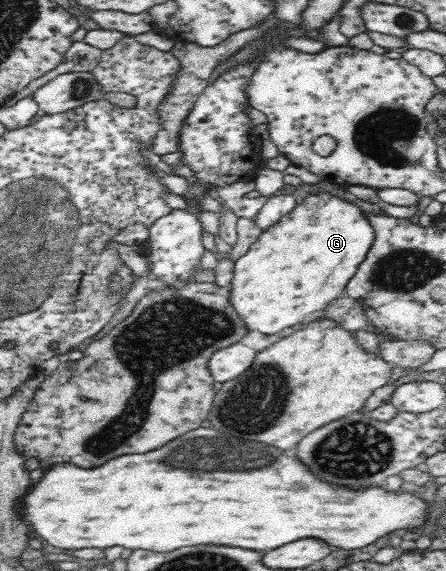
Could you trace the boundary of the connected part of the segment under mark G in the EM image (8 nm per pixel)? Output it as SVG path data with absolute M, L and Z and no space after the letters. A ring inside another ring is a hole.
M312 192L308 194L296 208L292 209L290 214L284 214L276 224L269 226L258 237L258 240L250 245L248 252L244 256L239 256L240 258L234 262L234 276L232 276L232 280L230 280L230 285L228 286L229 301L234 312L246 327L246 330L274 337L278 336L286 328L302 326L311 316L323 311L328 304L332 303L345 290L348 281L356 274L358 266L366 258L366 253L373 243L374 234L372 232L372 227L367 223L363 217L362 210L356 204L328 192Z

